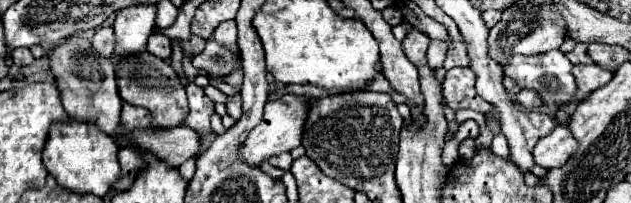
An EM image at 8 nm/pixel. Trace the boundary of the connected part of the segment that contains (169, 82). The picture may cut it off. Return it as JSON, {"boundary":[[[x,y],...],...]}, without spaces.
{"boundary":[[[144,52],[138,58],[130,58],[130,62],[122,66],[122,74],[116,74],[116,76],[118,76],[118,92],[124,98],[124,102],[148,108],[154,116],[154,122],[152,122],[154,126],[170,128],[170,126],[182,124],[182,118],[186,116],[186,92],[176,72],[170,68],[170,64]]]}

